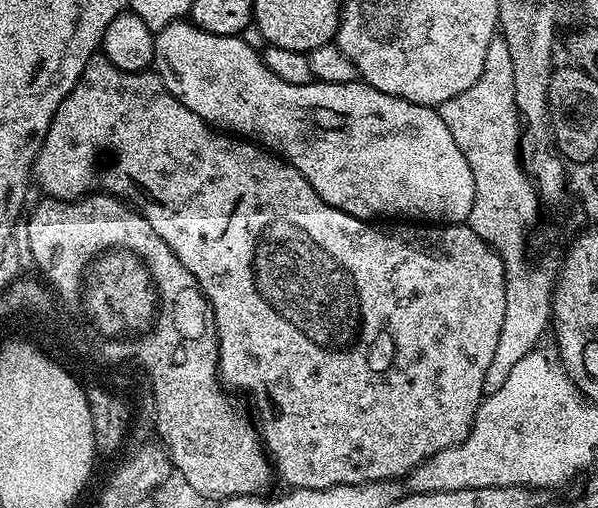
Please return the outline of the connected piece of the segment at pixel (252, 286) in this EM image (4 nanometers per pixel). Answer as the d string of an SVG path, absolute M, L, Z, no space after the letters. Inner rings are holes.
M102 53L96 54L95 58L89 61L89 65L85 65L77 85L69 93L69 97L65 97L65 101L61 101L61 105L49 125L49 133L45 133L45 141L35 158L33 179L37 187L39 183L40 189L43 190L42 194L52 199L81 199L88 192L91 192L113 195L116 199L122 199L130 203L139 214L144 215L149 221L149 225L153 225L153 231L157 233L157 237L161 237L165 241L165 245L169 245L169 249L173 249L173 253L177 253L177 261L181 261L181 265L185 265L185 269L189 269L189 273L195 279L196 287L207 298L215 314L215 328L219 338L220 380L228 388L236 387L237 390L244 391L245 394L252 395L255 398L255 407L259 410L257 430L278 478L280 475L288 483L286 485L288 488L329 489L330 487L341 487L343 485L399 481L410 475L426 459L433 458L441 449L449 449L453 445L463 443L465 437L471 432L477 409L485 398L483 390L485 373L489 373L489 365L493 361L493 353L497 353L497 341L501 337L501 325L505 322L505 269L503 268L503 262L497 252L485 240L477 237L477 233L473 233L471 226L420 225L415 221L387 221L382 224L384 227L375 227L379 225L365 219L353 217L349 213L345 213L341 209L326 203L317 193L317 189L313 189L313 185L309 185L309 181L305 181L303 174L292 163L287 162L285 159L280 159L278 155L264 149L254 141L244 141L242 138L232 137L222 130L213 130L212 124L206 123L201 117L197 117L197 113L193 113L193 109L189 109L177 97L173 97L173 93L169 93L165 81L161 81L161 77L154 70L126 71L125 69L117 69L117 65L113 65L113 61L109 61L107 56Z

